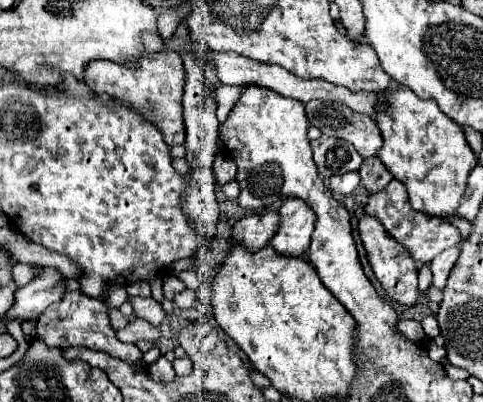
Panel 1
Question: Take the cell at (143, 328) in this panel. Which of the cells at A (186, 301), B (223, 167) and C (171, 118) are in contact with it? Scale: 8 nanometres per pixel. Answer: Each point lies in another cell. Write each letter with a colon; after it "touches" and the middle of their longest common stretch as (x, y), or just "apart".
A: apart
B: apart
C: apart

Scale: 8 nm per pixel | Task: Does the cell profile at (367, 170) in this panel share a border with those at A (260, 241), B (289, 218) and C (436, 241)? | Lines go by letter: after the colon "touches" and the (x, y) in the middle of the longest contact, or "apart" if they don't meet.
A: apart
B: apart
C: touches (382, 187)

